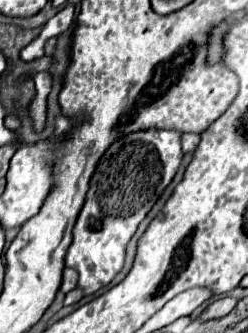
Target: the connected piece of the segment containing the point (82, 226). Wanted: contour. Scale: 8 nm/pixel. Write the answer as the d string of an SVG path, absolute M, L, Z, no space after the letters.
M143 129L113 141L99 159L89 183L85 205L73 227L73 243L67 249L65 265L79 273L77 287L91 295L105 287L123 267L125 245L143 221L147 211L155 205L161 191L171 183L183 151L179 143L181 133L163 129Z

